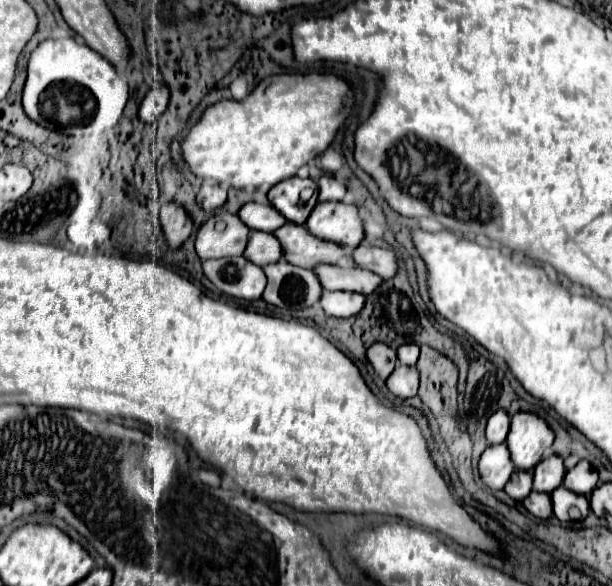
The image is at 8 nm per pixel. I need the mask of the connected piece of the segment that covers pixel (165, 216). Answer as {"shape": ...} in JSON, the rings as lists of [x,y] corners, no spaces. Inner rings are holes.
{"shape":[[[165,202],[161,206],[161,228],[169,248],[179,248],[191,234],[193,222],[185,210],[175,202]]]}

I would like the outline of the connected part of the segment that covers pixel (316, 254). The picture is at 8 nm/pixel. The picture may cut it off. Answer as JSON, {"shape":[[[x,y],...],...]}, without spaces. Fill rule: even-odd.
{"shape":[[[287,222],[281,228],[277,228],[273,232],[273,236],[281,242],[283,258],[289,264],[303,266],[309,270],[319,262],[333,262],[335,264],[345,256],[343,246],[319,240],[319,238],[311,236],[305,226],[299,226],[293,222]]]}

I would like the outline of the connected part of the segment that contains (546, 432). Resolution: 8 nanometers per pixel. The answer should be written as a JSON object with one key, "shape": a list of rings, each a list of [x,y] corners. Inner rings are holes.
{"shape":[[[519,412],[511,418],[507,448],[515,468],[531,472],[553,444],[553,430],[535,414]]]}

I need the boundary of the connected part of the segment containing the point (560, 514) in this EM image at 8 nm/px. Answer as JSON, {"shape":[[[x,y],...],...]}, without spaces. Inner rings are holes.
{"shape":[[[559,486],[551,494],[551,500],[553,500],[553,514],[561,522],[575,522],[575,520],[583,520],[587,516],[587,510],[589,510],[587,498],[575,494],[575,492],[569,492],[563,486]]]}

